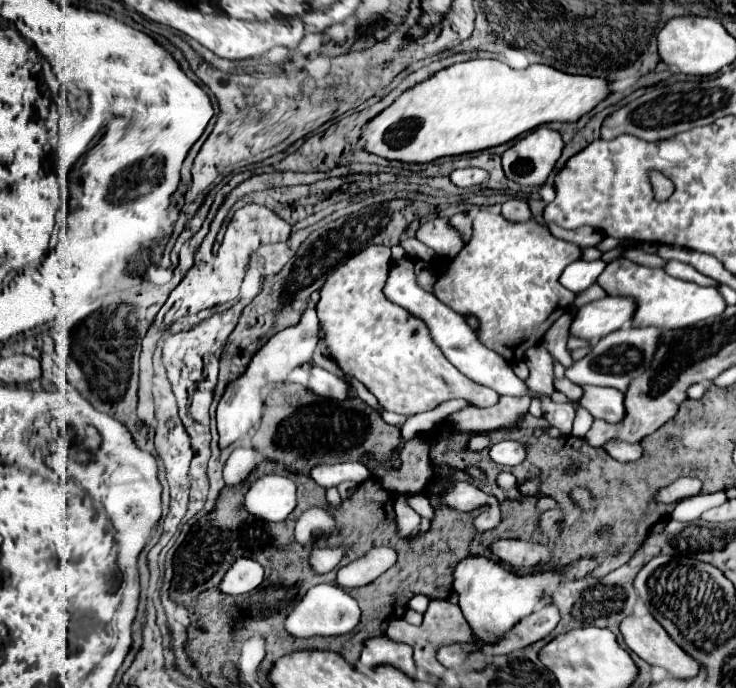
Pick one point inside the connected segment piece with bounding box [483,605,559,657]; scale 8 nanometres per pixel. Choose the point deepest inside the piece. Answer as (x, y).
(540, 623)

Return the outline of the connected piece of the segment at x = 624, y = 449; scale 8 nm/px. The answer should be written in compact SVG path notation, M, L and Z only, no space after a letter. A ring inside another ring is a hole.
M617 443L617 459L627 463L627 461L637 461L643 455L643 449L639 443L627 445L627 443Z

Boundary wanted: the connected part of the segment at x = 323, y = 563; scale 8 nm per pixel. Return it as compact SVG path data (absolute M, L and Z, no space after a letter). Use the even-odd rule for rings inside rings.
M347 546L335 548L314 548L309 554L308 562L312 570L318 574L331 571L348 551Z

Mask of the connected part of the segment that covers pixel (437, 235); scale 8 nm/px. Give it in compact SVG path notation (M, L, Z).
M433 219L419 227L417 239L431 247L439 257L455 257L465 247L463 233L457 233L455 227L451 227L449 219Z

